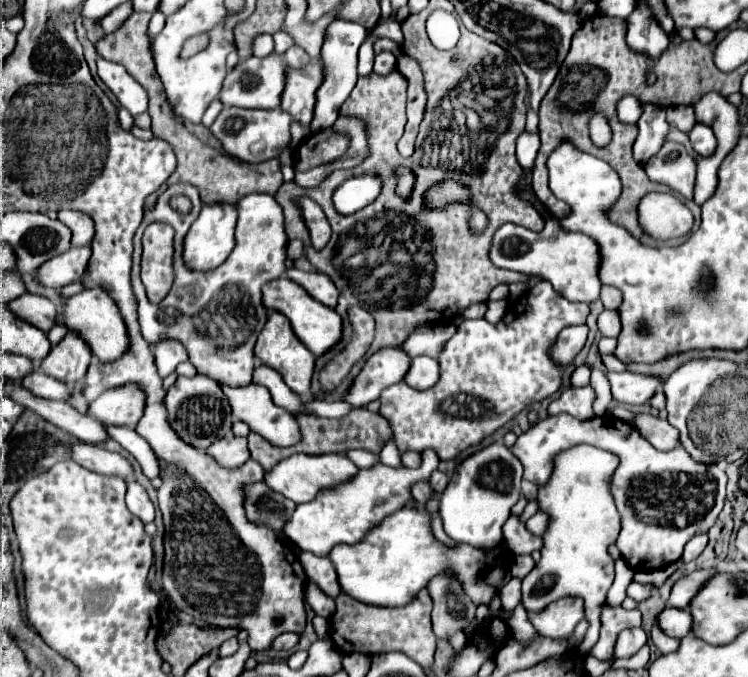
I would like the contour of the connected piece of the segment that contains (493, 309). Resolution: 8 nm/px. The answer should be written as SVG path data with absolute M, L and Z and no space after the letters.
M498 300L498 302L488 302L488 310L486 310L486 320L490 322L490 324L496 324L502 316L504 316L504 312L506 312L506 308L508 308L508 300Z

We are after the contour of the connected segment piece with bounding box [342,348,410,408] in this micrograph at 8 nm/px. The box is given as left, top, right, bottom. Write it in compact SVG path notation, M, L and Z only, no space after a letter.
M382 348L374 352L344 392L342 400L354 408L364 408L380 396L380 392L404 378L410 368L410 356L400 348Z

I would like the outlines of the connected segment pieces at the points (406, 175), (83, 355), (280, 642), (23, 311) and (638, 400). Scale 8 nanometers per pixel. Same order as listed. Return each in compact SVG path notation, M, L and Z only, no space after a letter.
M400 167L398 170L396 170L396 176L398 179L396 193L399 196L408 198L408 196L410 196L410 190L412 190L415 182L415 177L412 171L406 167Z
M68 332L64 340L42 360L40 370L52 378L58 378L60 382L76 384L84 378L90 358L92 354L86 342L80 336Z
M280 634L274 642L272 642L272 648L274 650L292 650L296 644L298 644L298 634Z
M22 294L22 298L16 298L14 302L8 302L6 308L16 314L18 318L30 322L32 326L38 326L42 332L48 332L54 326L56 306L44 296L38 294Z
M608 372L608 380L612 386L612 398L624 404L644 404L654 392L662 386L658 376L644 376L634 372Z

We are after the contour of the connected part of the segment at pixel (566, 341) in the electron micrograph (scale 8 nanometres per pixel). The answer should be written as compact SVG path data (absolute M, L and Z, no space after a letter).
M586 324L570 326L558 334L558 344L554 344L552 348L552 356L558 360L560 366L570 364L578 356L578 352L586 344L586 336L588 336Z

